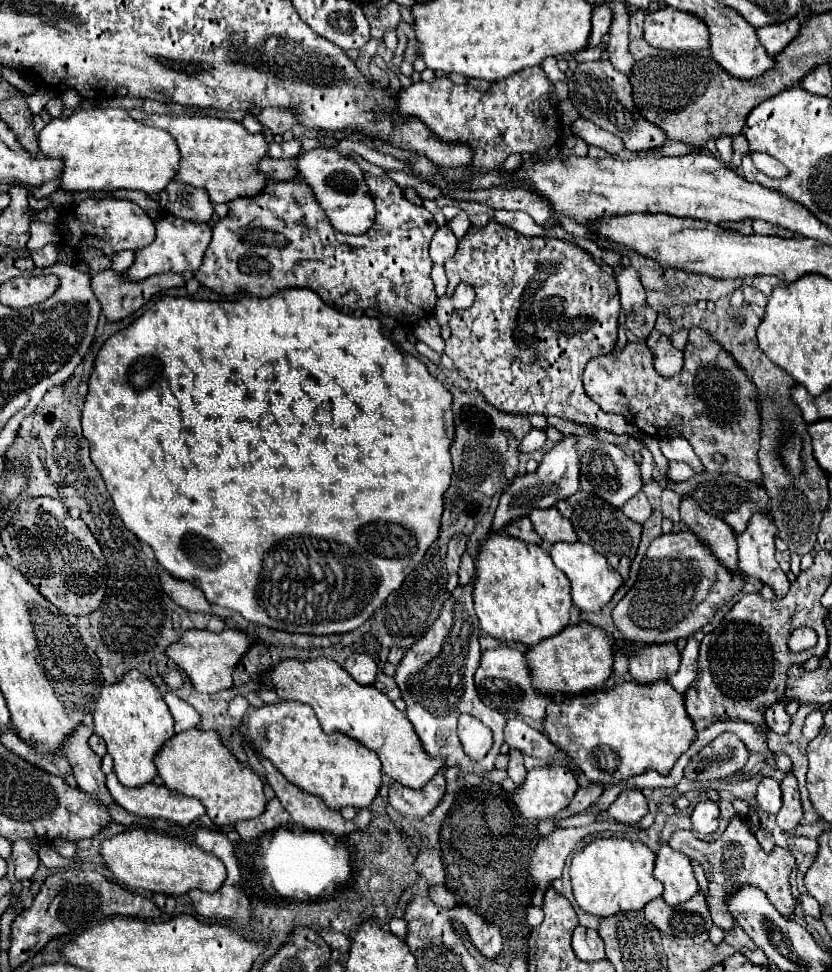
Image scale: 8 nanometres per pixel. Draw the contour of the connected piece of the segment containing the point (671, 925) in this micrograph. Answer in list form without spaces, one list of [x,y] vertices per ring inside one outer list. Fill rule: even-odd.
[[[697,894],[679,906],[667,906],[663,898],[655,898],[643,908],[643,914],[661,934],[679,938],[703,934],[713,926],[703,894]]]

